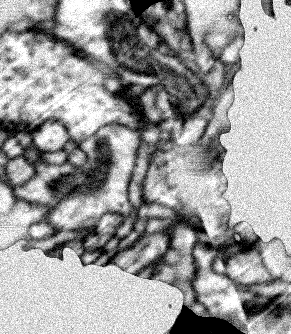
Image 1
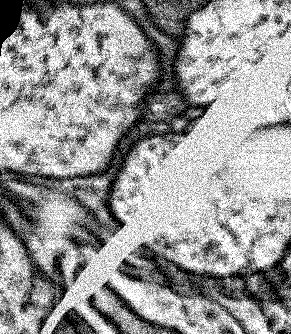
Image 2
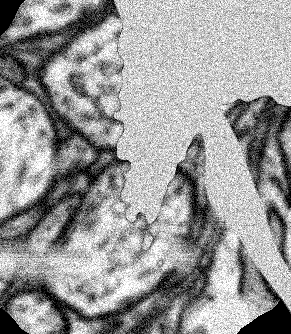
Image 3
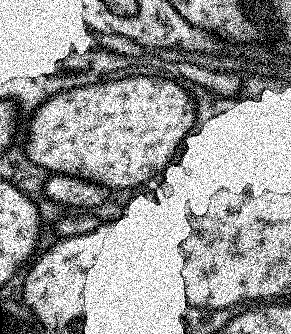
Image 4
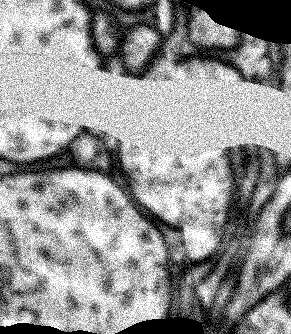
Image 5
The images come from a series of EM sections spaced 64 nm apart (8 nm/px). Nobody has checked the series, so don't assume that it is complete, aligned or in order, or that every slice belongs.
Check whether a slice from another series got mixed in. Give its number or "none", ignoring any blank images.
1

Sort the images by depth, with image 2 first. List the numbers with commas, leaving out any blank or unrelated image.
2, 3, 5, 4

